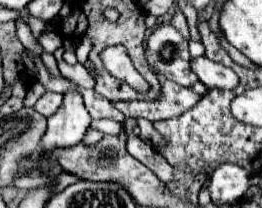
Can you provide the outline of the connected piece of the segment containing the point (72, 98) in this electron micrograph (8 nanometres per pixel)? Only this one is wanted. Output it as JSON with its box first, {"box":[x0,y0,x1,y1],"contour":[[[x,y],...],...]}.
{"box":[36,91,90,181],"contour":[[[66,91],[62,107],[52,117],[48,117],[48,129],[36,153],[36,165],[42,177],[54,181],[58,175],[64,173],[58,161],[52,159],[52,153],[58,147],[78,145],[88,127],[90,115],[82,103],[82,97],[76,91]]]}

